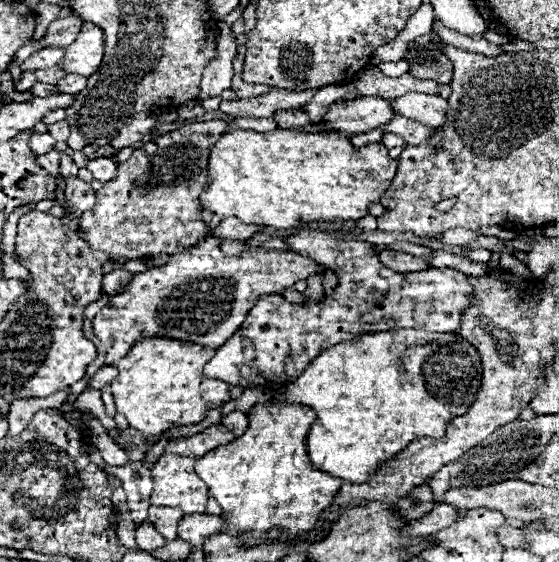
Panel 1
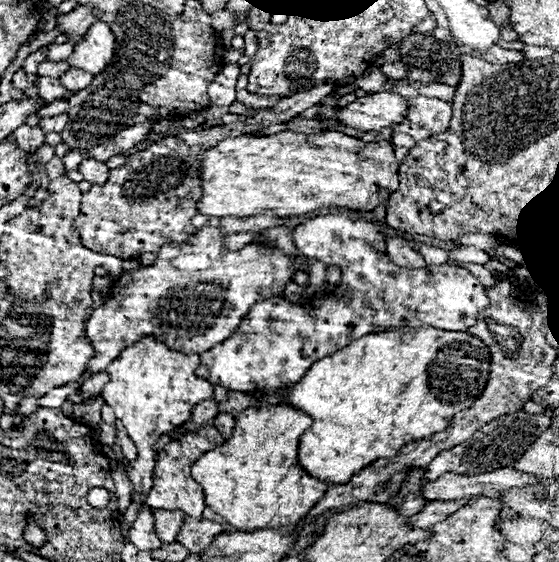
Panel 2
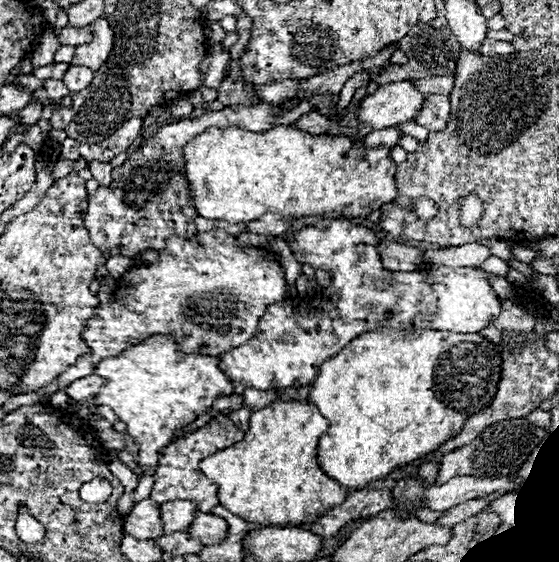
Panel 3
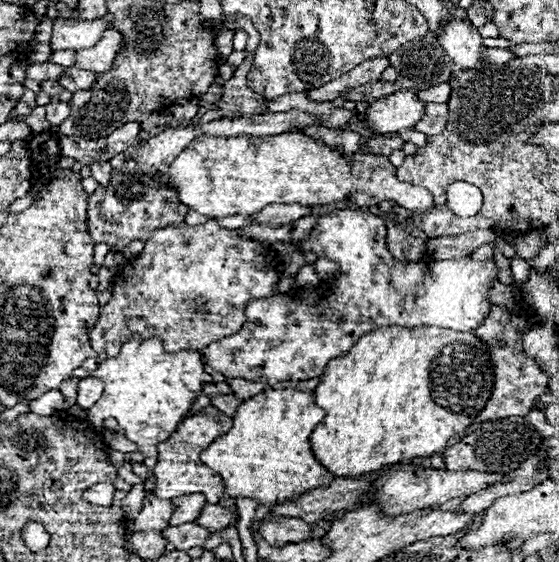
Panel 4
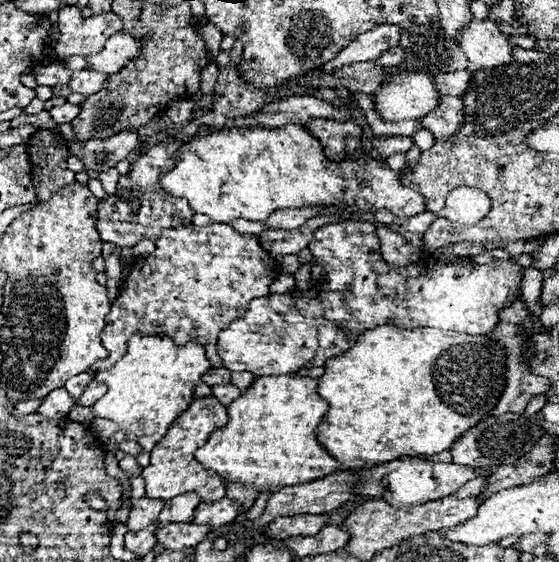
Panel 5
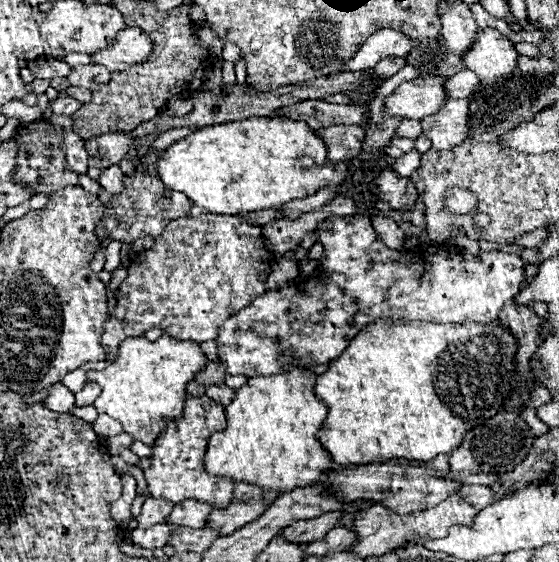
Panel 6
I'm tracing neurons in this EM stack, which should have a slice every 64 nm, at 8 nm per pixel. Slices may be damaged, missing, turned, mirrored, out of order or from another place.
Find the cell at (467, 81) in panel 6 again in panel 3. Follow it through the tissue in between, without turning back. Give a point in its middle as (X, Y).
(434, 85)

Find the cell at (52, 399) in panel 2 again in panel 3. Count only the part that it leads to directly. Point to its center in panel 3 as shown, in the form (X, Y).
(208, 297)

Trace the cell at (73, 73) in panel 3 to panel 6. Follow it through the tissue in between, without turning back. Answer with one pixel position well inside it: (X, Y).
(91, 77)

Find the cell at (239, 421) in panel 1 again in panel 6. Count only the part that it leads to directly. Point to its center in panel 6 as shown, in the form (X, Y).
(223, 395)

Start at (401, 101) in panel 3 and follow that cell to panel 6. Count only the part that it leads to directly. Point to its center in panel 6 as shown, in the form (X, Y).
(418, 99)

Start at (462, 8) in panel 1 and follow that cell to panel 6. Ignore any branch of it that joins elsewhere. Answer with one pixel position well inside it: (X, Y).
(494, 58)

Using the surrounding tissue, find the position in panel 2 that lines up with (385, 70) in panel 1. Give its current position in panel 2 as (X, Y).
(387, 72)

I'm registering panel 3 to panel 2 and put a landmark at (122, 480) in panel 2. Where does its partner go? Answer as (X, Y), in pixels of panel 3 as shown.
(122, 475)

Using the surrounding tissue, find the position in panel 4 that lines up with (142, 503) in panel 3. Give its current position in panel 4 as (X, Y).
(146, 501)

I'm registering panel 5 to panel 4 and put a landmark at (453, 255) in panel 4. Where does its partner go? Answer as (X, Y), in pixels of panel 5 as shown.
(458, 264)

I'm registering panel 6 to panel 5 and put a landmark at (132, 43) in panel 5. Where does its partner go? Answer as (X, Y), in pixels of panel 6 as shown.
(132, 40)

